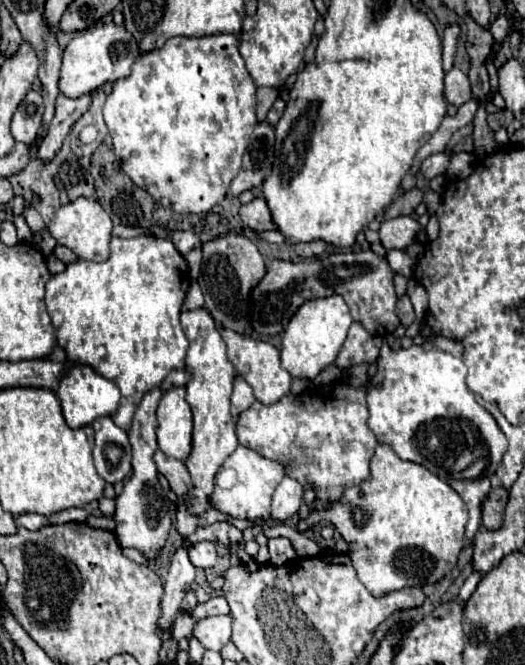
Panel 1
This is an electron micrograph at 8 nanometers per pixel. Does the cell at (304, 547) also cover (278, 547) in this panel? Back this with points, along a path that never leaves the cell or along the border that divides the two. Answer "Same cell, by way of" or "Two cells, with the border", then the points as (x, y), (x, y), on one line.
Two cells, with the border (269, 540), (273, 537), (288, 538), (296, 552), (296, 557)

